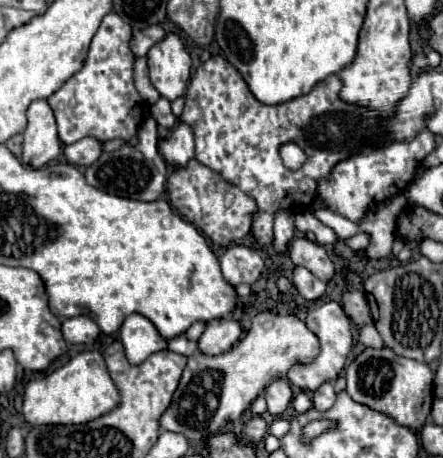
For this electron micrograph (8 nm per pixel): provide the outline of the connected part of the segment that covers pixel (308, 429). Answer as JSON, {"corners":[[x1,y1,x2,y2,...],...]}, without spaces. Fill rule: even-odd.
{"corners":[[314,421,314,423,310,423,310,425,304,427,304,439,312,439,312,437,320,435,322,431,326,431,326,429,330,429,330,427,332,427,332,423,326,423,326,421]]}

